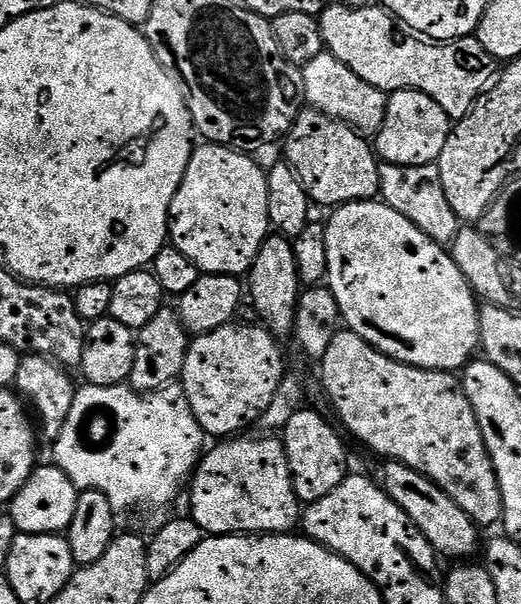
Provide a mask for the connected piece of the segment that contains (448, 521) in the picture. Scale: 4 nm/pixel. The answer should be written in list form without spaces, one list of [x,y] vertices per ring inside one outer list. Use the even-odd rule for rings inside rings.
[[[386,461],[383,464],[382,479],[380,478],[382,490],[389,499],[396,501],[396,505],[400,505],[400,509],[404,509],[412,525],[420,529],[420,533],[433,545],[435,552],[439,556],[447,555],[454,559],[450,561],[473,560],[470,558],[480,551],[480,528],[468,517],[468,513],[464,513],[464,509],[460,509],[460,505],[456,505],[456,501],[452,501],[452,497],[448,497],[448,493],[444,493],[444,489],[436,486],[427,475],[422,475],[403,463]]]

